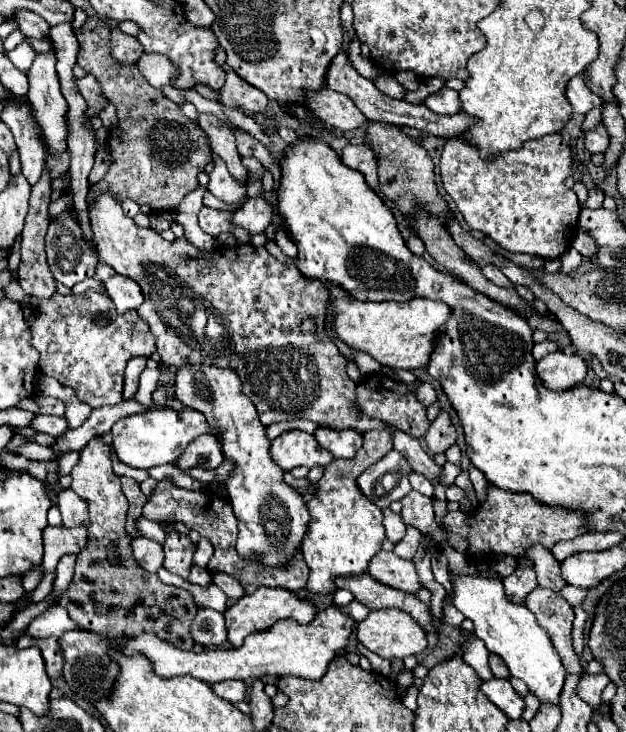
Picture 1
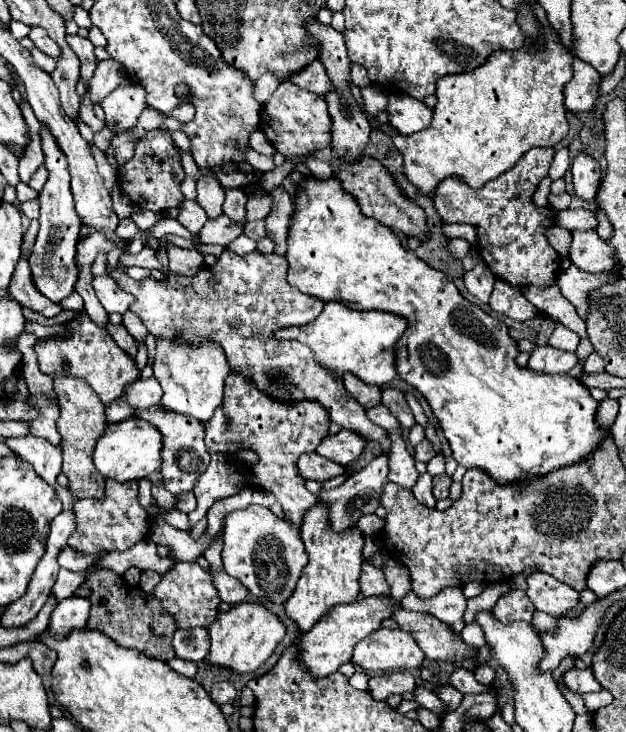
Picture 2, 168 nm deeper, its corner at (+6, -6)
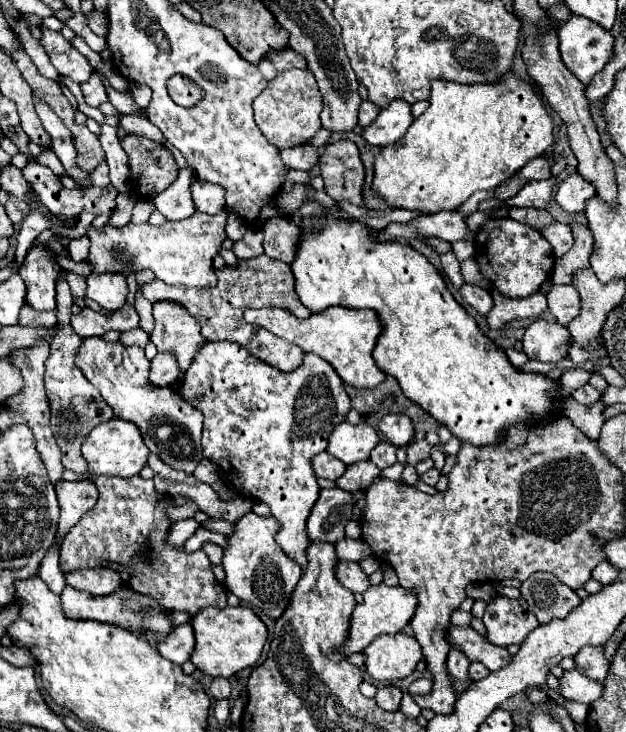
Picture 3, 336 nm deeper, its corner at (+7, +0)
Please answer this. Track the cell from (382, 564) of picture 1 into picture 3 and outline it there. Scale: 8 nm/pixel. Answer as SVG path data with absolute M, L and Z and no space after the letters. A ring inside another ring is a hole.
M339 560L335 566L335 578L353 594L355 592L365 592L369 588L369 580L365 576L365 572L359 568L357 562L347 562L347 560Z

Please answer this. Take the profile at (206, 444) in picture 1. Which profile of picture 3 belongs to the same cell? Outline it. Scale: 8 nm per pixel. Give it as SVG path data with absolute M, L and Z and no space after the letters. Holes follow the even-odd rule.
M85 338L77 354L77 366L83 376L99 388L103 400L113 408L121 420L133 422L145 440L145 446L157 454L165 464L193 474L197 462L203 458L199 452L199 436L203 414L191 408L175 390L157 388L149 382L151 362L145 358L143 348L123 346L119 342L105 342L103 338Z

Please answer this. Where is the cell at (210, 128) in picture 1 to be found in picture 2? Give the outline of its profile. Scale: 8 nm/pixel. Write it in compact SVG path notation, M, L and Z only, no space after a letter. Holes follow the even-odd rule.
M228 188L226 190L226 200L224 200L224 214L230 216L236 222L244 222L246 220L244 218L246 200L248 200L248 196L240 188Z

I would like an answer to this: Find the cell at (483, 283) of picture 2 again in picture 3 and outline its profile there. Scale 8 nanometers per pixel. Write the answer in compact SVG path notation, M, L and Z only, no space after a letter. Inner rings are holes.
M463 284L459 292L461 292L463 300L465 300L471 308L475 308L481 316L489 314L489 310L493 308L493 298L491 298L491 294L489 294L485 288L481 288L481 286Z

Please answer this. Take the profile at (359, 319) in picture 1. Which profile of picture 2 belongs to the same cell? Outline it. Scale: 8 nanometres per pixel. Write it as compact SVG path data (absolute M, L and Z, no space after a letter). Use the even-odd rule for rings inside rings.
M326 302L320 316L310 324L282 328L276 330L274 336L278 340L286 338L286 340L298 340L306 344L314 352L314 358L320 364L336 370L338 376L342 376L344 372L352 372L366 384L384 388L398 376L396 344L404 336L406 328L408 328L408 320L398 314L376 312L376 310L360 312L348 308L342 302Z

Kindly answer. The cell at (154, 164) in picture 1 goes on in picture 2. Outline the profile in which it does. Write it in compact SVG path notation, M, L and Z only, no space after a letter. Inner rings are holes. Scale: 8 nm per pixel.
M160 128L136 140L134 156L118 168L118 184L128 194L130 202L142 210L152 210L152 212L164 212L184 202L184 194L180 190L180 184L184 178L186 178L186 172L180 162L180 150L174 144L172 134Z

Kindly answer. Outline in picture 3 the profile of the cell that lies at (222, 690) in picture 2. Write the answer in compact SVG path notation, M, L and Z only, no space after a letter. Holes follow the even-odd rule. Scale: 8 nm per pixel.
M215 678L211 684L211 694L221 700L221 698L229 698L231 696L231 686L227 678Z

